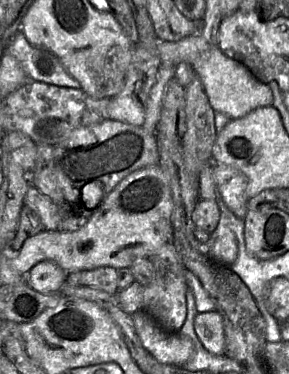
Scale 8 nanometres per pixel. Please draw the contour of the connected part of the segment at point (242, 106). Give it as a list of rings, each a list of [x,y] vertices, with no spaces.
[[[194,33],[176,42],[159,41],[157,50],[162,66],[176,67],[181,62],[190,63],[200,78],[214,111],[231,120],[272,104],[273,93],[268,84],[257,79],[242,63],[226,56],[217,45],[209,44],[200,33]]]

